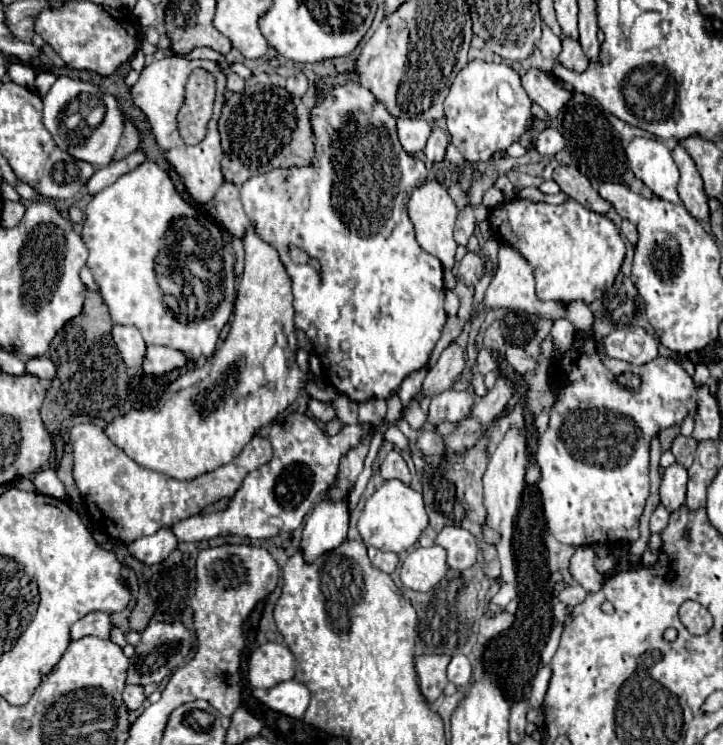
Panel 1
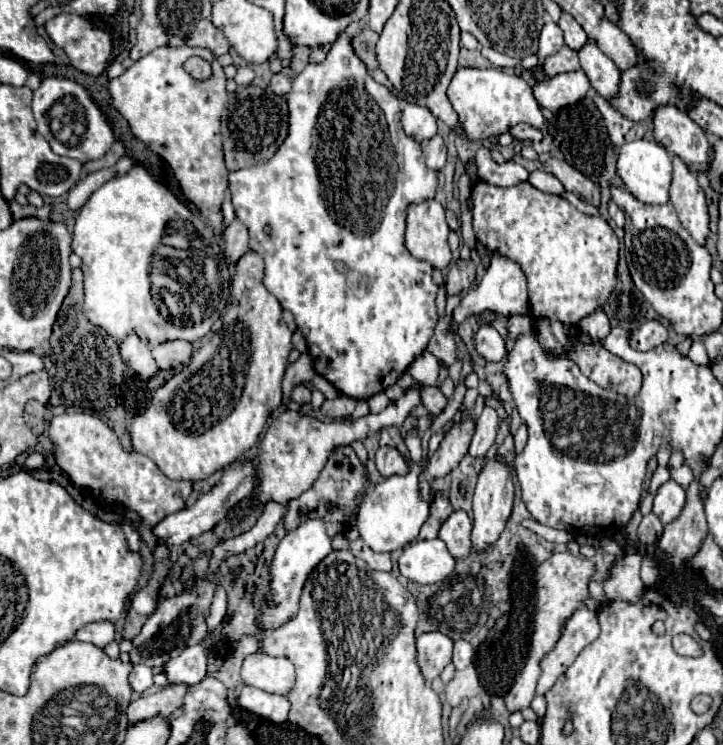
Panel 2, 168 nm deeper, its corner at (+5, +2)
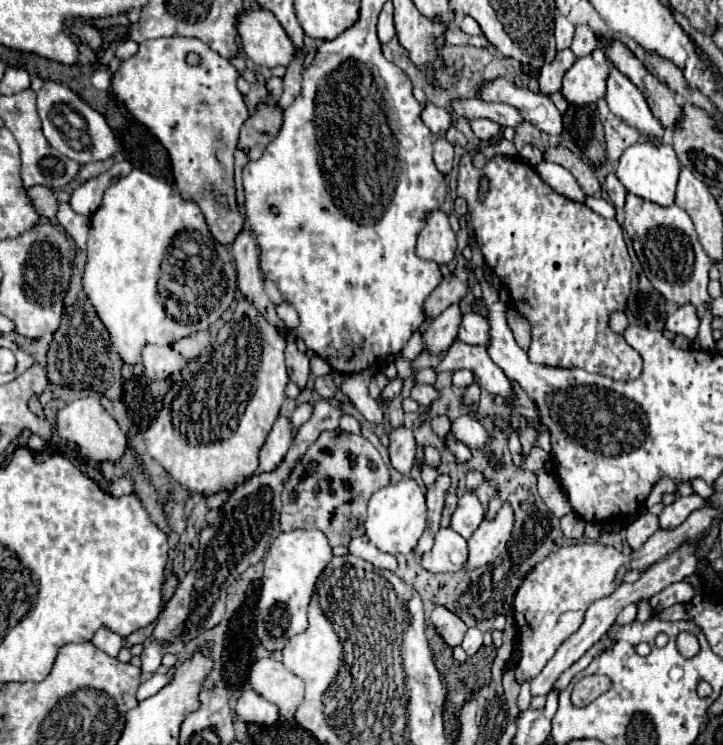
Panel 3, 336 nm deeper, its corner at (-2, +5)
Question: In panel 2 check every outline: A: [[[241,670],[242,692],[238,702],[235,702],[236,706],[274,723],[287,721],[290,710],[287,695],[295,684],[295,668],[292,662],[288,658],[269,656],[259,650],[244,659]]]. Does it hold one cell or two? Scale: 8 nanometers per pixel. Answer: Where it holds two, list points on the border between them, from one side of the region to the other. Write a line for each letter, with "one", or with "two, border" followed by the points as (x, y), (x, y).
A: two, border (242, 685), (245, 684), (270, 693), (286, 695)

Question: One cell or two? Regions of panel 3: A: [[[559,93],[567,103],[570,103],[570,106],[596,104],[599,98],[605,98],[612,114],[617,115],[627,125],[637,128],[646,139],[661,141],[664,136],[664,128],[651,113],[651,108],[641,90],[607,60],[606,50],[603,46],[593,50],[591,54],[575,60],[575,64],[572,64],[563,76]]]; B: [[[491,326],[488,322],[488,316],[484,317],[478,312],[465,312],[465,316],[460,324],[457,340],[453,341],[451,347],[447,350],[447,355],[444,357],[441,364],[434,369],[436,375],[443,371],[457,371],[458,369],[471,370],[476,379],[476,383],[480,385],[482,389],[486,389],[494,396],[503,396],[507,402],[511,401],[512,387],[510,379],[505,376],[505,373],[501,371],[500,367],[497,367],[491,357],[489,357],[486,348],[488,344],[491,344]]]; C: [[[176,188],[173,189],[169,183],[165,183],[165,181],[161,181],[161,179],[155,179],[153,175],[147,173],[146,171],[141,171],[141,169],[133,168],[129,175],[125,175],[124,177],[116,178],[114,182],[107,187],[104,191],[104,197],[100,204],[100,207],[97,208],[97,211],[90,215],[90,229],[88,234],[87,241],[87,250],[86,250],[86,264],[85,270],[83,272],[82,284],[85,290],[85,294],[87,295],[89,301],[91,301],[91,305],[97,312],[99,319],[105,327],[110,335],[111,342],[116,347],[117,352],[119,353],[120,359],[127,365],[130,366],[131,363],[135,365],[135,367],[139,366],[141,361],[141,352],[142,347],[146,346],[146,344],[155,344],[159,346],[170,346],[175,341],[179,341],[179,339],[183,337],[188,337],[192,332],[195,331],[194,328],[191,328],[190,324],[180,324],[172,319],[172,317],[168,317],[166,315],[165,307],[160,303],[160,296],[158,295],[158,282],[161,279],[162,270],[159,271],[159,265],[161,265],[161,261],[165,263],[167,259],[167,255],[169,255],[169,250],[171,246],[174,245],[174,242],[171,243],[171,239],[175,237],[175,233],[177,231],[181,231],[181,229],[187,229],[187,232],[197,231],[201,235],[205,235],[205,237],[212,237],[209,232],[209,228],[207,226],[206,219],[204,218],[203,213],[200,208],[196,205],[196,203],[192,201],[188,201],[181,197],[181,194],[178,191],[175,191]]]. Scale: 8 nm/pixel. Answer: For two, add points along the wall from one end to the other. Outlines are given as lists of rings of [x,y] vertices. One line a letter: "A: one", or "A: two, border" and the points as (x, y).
A: two, border (609, 61), (607, 63), (609, 70), (606, 76), (604, 97)
B: two, border (457, 339), (471, 344), (485, 348)
C: one

